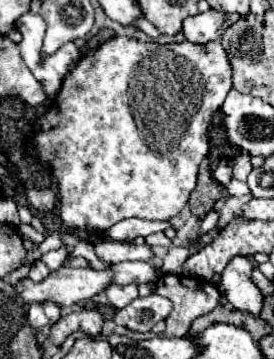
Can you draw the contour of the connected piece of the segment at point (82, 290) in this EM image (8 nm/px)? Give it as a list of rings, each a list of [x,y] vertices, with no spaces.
[[[60,267],[56,273],[50,273],[42,283],[26,279],[22,283],[20,295],[28,303],[44,303],[46,299],[70,307],[78,301],[92,299],[102,293],[112,283],[112,269],[92,269],[92,267]]]

